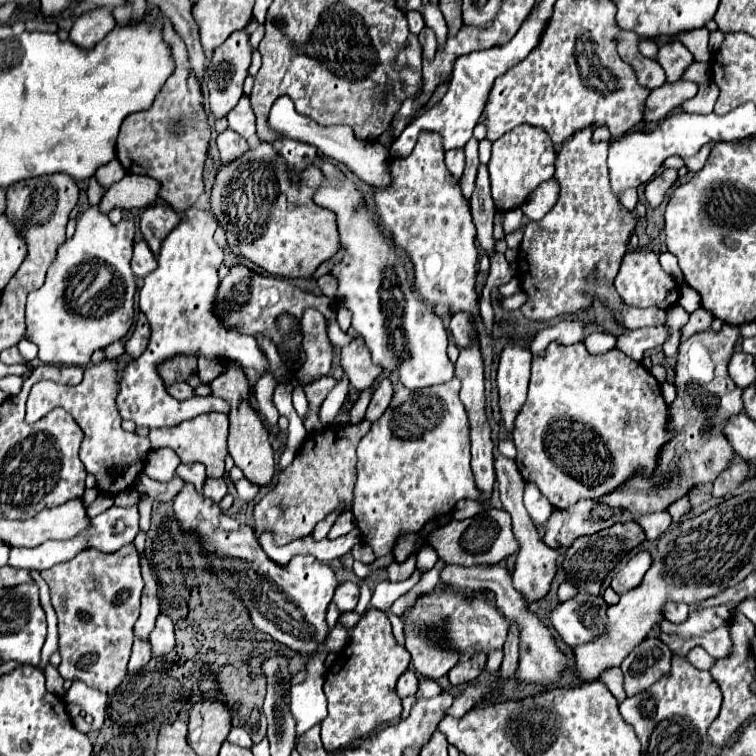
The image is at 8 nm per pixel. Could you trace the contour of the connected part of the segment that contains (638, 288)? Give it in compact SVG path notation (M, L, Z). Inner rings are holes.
M633 251L633 253L627 253L623 257L623 263L621 263L621 269L613 281L617 293L621 295L621 299L627 303L627 305L633 305L633 307L659 307L659 309L669 309L677 303L677 297L679 297L679 289L677 289L677 283L673 281L673 277L669 277L661 265L659 265L659 255L655 251Z

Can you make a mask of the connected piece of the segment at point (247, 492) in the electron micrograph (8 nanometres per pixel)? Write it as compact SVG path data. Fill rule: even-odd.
M241 479L237 485L237 493L243 501L251 501L255 495L259 493L260 487L247 481L247 479Z

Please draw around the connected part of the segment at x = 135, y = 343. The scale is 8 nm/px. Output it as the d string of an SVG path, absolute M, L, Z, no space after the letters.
M139 311L135 329L133 329L131 337L129 337L127 343L125 343L125 351L127 351L131 357L139 357L139 355L147 349L147 345L149 345L149 337L151 337L149 321L147 321L147 317Z

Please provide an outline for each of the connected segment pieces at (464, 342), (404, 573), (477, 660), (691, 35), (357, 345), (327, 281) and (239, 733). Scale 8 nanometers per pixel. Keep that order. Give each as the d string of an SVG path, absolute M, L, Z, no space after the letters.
M455 313L451 317L451 323L449 323L449 329L453 333L453 339L455 339L455 345L459 347L467 347L469 345L469 317L465 313Z
M417 553L412 554L403 563L393 562L387 567L388 579L391 582L400 582L407 579L416 568Z
M479 653L479 655L475 655L475 657L471 657L471 659L459 661L459 663L449 671L449 681L451 681L453 685L475 681L475 679L483 673L485 661L487 661L487 655L485 655L485 653Z
M701 27L701 29L693 29L693 31L687 31L679 37L679 41L695 55L695 61L709 61L711 59L711 53L707 49L707 41L709 41L709 31L707 27Z
M357 337L353 343L349 343L341 351L341 367L343 367L349 383L357 391L363 391L363 389L371 387L373 381L381 373L381 367L371 361L369 351L365 349L365 343L363 343L361 337Z
M327 273L327 275L323 275L323 277L319 277L317 279L317 283L319 283L319 287L321 287L321 293L323 295L335 295L338 288L338 282L335 277L331 277L331 273Z
M233 727L227 739L229 739L231 743L237 743L239 747L251 747L251 745L253 745L253 743L251 743L249 733L247 733L243 727Z

